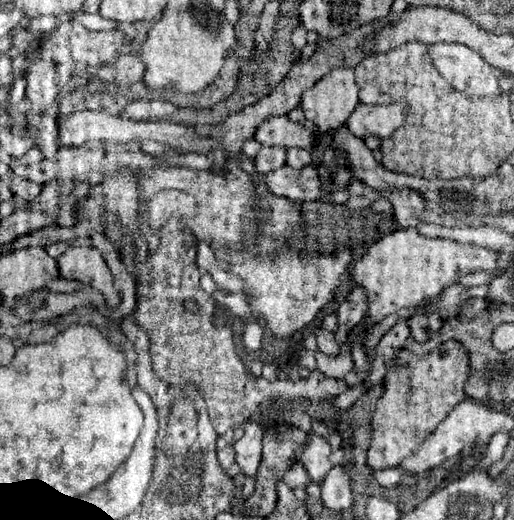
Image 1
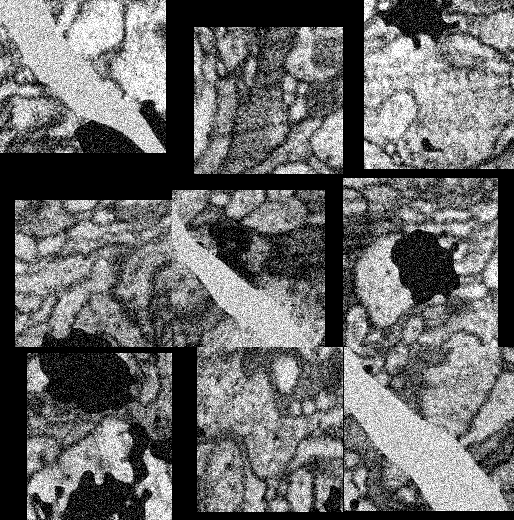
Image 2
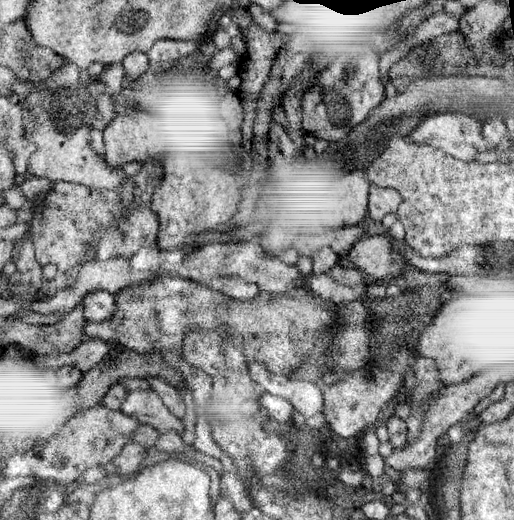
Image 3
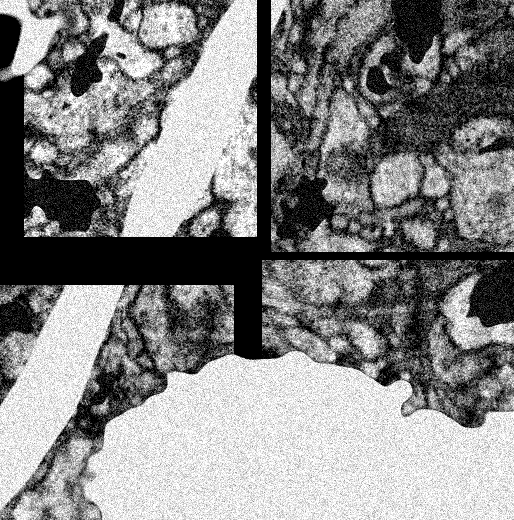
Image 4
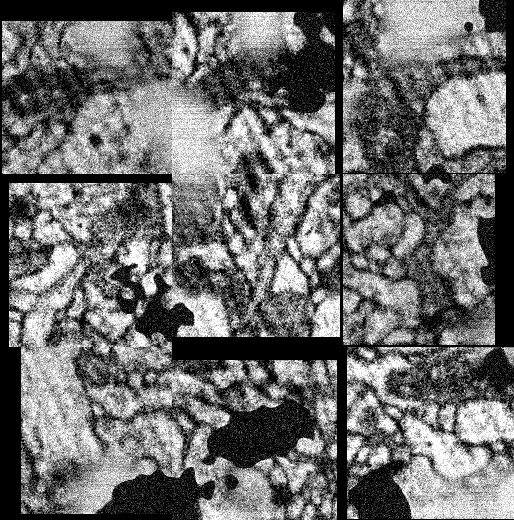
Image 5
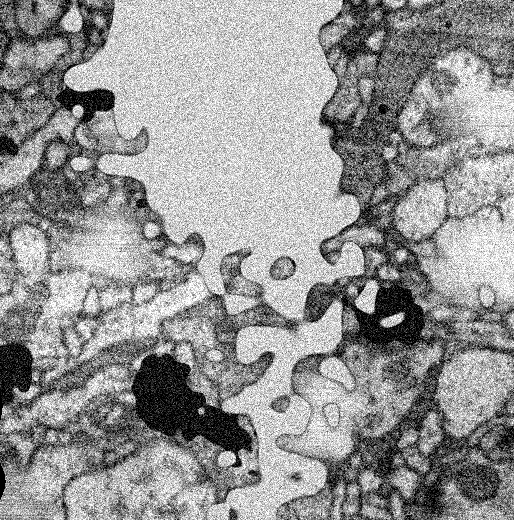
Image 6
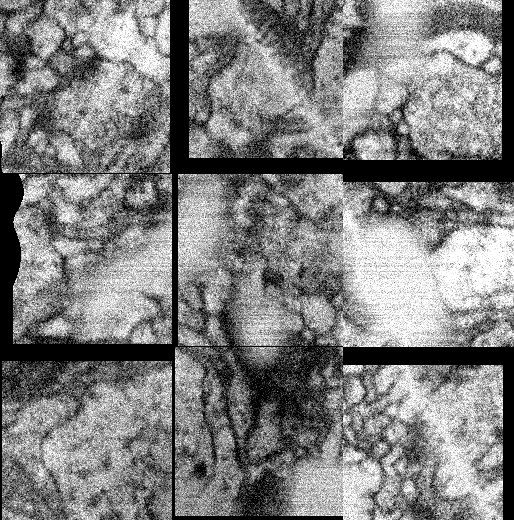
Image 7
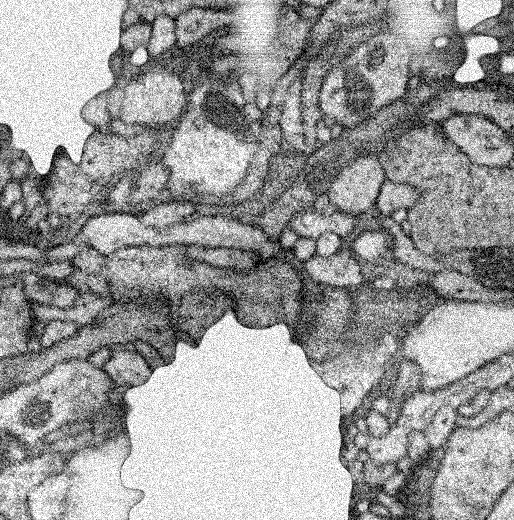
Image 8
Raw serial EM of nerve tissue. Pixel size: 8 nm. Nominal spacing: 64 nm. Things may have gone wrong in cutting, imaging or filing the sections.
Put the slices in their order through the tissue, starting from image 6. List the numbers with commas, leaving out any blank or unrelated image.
6, 2, 1, 8, 3, 7, 4, 5

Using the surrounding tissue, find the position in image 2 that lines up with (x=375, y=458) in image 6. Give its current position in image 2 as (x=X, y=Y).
(x=323, y=374)

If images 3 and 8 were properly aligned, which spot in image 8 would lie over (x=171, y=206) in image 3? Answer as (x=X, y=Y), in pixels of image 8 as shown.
(x=182, y=173)

